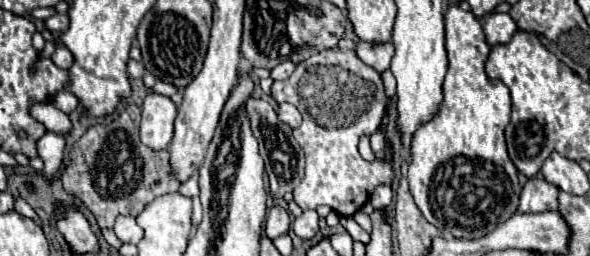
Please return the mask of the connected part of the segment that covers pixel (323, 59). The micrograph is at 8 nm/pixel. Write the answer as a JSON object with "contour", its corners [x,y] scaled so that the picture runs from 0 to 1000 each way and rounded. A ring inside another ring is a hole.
{"contour":[[[580,148],[569,188],[549,195],[536,219],[525,219],[512,250],[505,250],[492,305],[461,328],[461,383],[468,398],[498,406],[515,461],[512,484],[505,500],[498,500],[498,539],[505,547],[505,563],[512,570],[512,586],[519,602],[519,688],[515,688],[512,719],[505,734],[498,734],[498,750],[495,750],[498,789],[512,820],[536,820],[539,805],[553,797],[576,844],[597,844],[600,828],[610,820],[610,805],[617,805],[624,789],[627,758],[634,750],[634,734],[641,719],[664,711],[664,633],[661,633],[658,570],[654,570],[654,602],[658,602],[654,633],[647,633],[647,625],[620,633],[607,602],[610,531],[614,523],[627,531],[637,516],[637,500],[644,492],[644,469],[654,438],[658,398],[651,375],[651,336],[647,336],[644,289],[603,227],[603,180],[597,156]]]}

